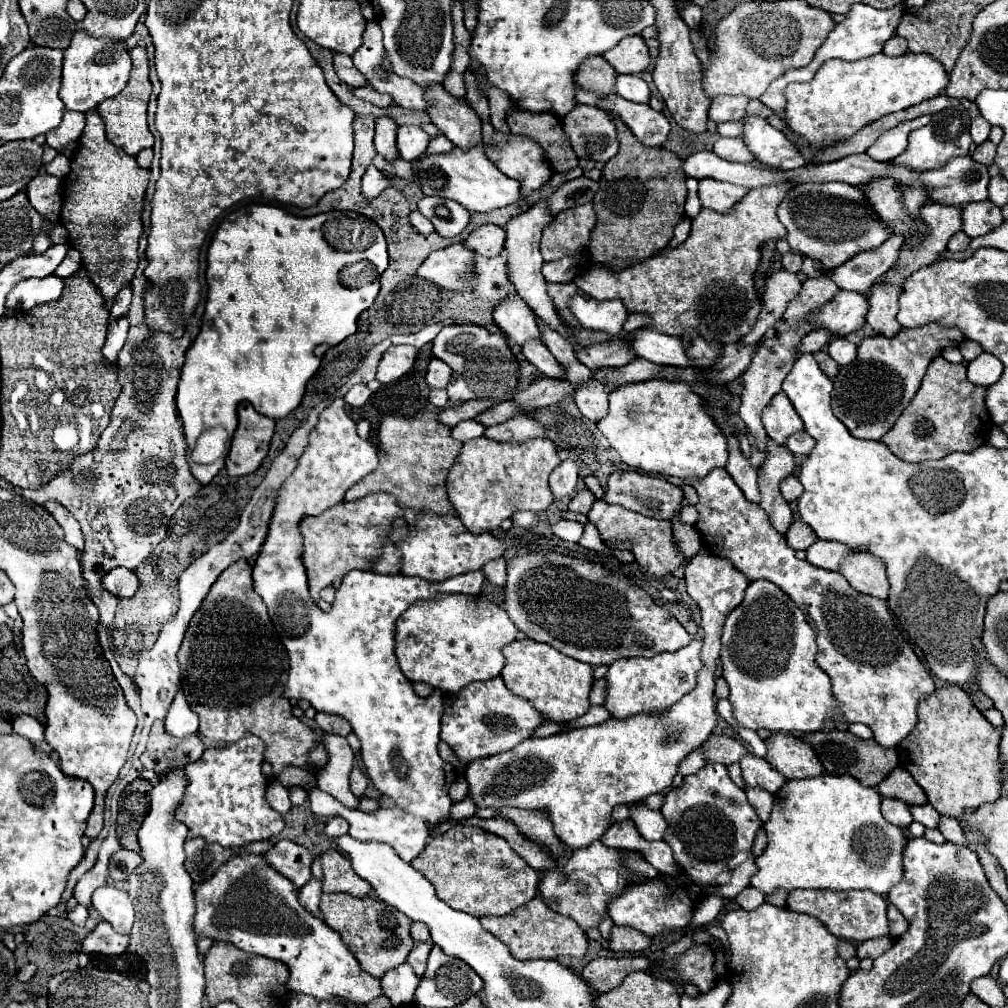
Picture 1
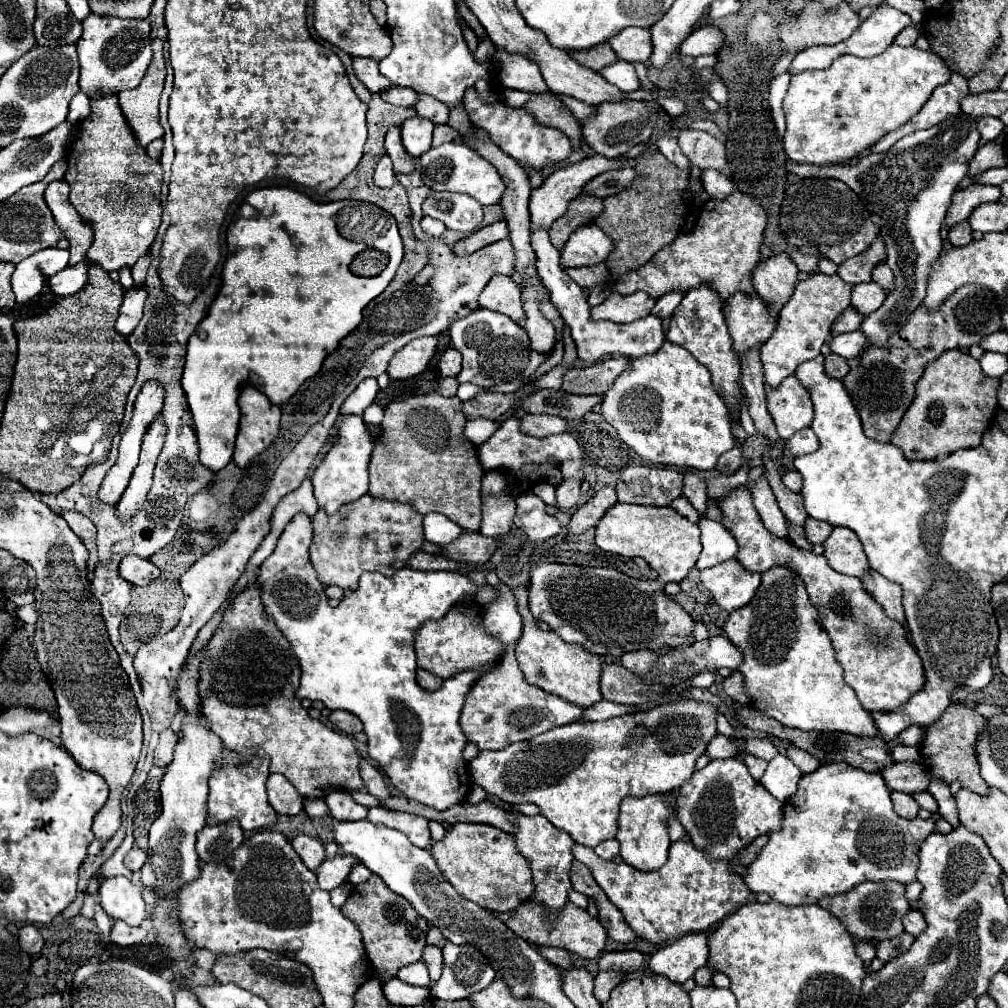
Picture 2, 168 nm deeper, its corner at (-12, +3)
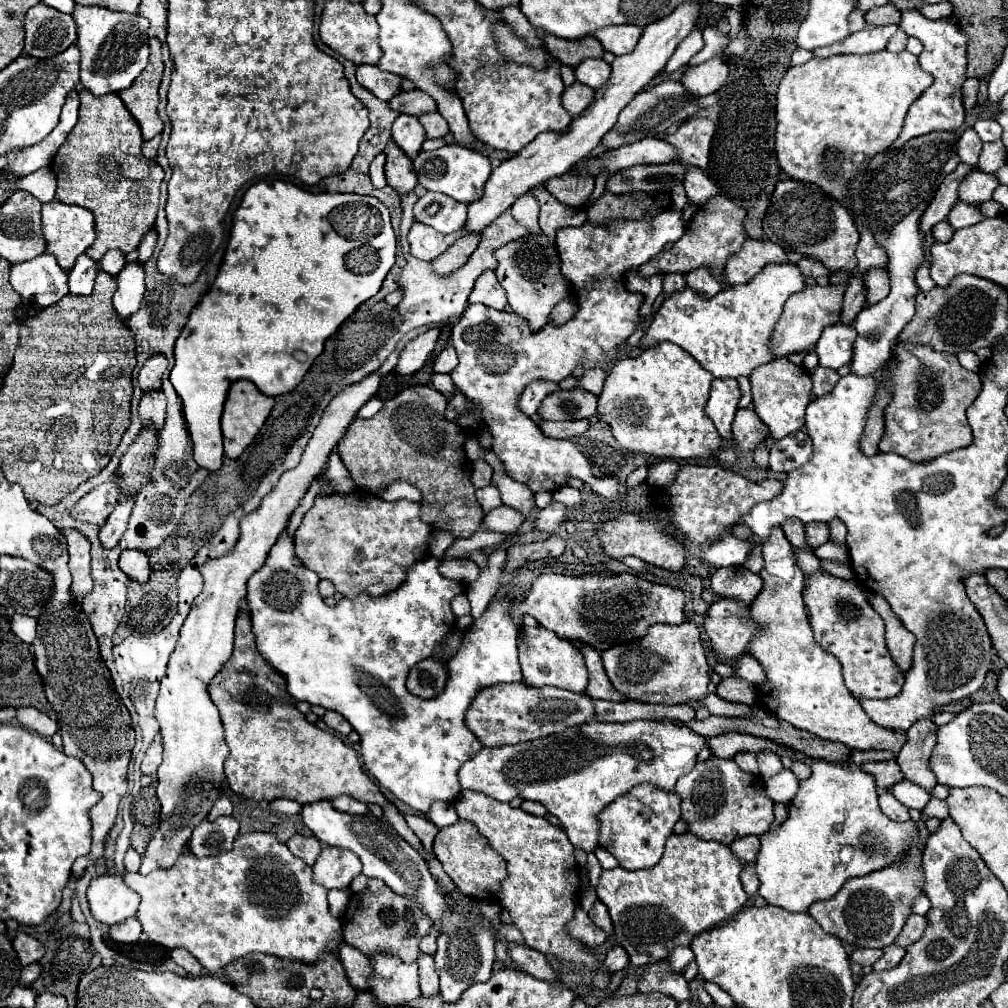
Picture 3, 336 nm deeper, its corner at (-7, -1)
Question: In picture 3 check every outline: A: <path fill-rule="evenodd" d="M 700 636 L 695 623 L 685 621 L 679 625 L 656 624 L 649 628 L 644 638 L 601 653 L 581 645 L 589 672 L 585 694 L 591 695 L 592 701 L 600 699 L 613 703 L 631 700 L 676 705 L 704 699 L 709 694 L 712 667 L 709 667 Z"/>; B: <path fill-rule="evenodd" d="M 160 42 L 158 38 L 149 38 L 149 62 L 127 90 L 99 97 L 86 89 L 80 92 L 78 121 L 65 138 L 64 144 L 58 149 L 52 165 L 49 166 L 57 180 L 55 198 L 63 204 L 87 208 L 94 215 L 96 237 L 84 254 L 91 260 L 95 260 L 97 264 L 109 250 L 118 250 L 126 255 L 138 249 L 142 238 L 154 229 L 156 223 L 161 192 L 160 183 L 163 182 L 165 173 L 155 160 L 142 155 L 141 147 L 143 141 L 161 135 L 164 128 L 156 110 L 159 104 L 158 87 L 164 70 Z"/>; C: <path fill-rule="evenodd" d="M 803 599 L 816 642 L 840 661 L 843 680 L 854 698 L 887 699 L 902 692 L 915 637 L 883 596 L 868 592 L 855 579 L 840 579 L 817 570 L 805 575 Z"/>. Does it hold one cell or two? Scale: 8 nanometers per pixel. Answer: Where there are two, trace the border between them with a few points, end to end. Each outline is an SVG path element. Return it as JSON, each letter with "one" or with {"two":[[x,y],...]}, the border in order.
{"A":{"two":[[601,653],[600,659],[609,681],[619,692],[630,699]]},"B":{"two":[[118,94],[120,101],[136,122],[140,131],[140,137],[143,140]]},"C":{"two":[[868,592],[867,601],[881,618],[884,625],[884,641],[887,650],[904,673]]}}

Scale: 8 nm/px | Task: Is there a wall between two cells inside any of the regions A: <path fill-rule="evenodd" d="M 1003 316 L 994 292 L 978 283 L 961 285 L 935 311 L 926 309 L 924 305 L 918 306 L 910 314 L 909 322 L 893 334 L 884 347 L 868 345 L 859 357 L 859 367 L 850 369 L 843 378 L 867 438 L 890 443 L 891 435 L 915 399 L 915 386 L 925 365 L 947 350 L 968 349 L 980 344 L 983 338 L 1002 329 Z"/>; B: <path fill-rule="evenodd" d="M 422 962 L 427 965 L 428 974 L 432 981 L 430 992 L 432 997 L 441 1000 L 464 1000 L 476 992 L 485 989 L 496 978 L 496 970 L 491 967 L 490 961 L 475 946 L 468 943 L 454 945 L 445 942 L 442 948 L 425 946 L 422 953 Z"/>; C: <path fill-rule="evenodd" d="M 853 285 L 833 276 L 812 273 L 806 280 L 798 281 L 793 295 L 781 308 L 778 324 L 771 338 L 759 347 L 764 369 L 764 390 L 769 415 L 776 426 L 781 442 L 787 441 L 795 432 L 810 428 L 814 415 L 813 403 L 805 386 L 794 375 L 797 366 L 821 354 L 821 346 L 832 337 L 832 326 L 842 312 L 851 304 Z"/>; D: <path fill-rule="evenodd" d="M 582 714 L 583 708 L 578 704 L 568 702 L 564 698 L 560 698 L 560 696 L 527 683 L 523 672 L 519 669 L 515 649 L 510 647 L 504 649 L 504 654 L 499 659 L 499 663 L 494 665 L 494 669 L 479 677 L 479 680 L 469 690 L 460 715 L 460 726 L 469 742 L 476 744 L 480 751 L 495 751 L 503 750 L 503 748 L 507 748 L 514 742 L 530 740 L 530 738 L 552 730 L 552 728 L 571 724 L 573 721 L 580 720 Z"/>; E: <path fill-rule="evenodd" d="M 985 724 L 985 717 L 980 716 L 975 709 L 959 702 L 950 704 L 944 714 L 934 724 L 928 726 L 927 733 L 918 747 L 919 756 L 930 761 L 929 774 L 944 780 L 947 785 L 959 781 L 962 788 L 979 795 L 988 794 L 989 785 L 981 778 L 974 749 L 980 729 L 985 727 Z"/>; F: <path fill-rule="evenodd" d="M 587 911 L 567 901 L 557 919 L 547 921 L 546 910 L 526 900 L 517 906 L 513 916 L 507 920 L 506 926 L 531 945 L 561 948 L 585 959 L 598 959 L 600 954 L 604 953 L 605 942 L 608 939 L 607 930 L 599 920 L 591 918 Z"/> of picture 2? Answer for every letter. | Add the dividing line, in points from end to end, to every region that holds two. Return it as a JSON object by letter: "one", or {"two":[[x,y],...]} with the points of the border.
{"A":"one","B":{"two":[[442,948],[441,973],[432,983]]},"C":{"two":[[793,375],[787,376],[776,387],[765,384]]},"D":"one","E":"one","F":"one"}

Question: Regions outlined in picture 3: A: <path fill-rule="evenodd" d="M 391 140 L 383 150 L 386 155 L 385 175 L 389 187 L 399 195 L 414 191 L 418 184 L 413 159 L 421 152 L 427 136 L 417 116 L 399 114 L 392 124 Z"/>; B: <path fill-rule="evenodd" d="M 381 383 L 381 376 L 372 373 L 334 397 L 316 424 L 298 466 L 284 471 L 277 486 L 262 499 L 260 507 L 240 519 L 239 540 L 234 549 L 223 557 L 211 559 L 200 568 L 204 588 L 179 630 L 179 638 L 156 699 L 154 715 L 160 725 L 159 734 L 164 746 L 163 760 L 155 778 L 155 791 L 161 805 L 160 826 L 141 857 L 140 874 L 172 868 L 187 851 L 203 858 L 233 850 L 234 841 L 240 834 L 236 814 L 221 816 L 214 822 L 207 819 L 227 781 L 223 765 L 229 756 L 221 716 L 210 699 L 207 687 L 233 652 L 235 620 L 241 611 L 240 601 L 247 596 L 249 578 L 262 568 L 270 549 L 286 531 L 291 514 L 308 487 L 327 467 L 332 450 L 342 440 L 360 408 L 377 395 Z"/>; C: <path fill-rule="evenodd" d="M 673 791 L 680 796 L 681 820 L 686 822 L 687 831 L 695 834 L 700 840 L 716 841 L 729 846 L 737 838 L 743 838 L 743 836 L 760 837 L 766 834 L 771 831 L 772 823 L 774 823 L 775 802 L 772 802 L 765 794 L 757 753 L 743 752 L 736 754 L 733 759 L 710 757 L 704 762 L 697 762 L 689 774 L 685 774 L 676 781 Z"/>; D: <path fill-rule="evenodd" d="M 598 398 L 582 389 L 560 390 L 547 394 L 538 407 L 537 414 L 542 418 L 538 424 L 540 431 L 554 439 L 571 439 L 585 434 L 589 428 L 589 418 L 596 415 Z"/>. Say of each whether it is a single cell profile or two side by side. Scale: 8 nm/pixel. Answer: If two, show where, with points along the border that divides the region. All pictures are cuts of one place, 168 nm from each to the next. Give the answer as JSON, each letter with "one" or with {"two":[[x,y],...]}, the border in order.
{"A":{"two":[[391,140],[402,150],[412,159]]},"B":{"two":[[206,819],[191,832],[186,845],[187,850]]},"C":{"two":[[733,759],[744,772],[760,775]]},"D":{"two":[[542,419],[565,420],[588,419]]}}

